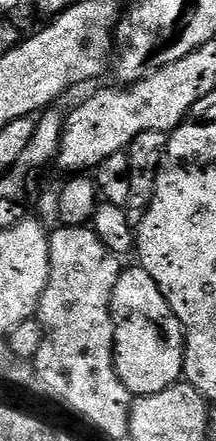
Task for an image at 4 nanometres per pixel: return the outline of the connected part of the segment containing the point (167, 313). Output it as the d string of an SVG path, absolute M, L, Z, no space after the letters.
M138 265L120 270L117 277L117 289L113 289L111 302L111 320L115 323L115 368L117 377L126 385L132 396L152 395L161 393L161 389L169 389L174 383L183 379L183 349L185 340L181 321L169 309L169 301L157 289L157 281L145 273L145 269Z

